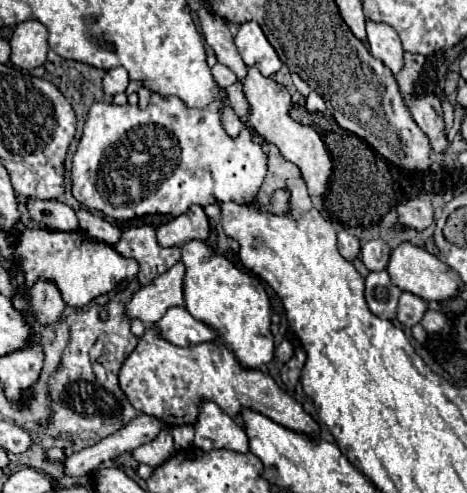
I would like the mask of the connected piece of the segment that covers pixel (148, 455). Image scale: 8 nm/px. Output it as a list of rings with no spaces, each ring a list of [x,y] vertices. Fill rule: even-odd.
[[[163,428],[155,440],[133,450],[133,458],[139,464],[147,464],[147,466],[157,466],[167,458],[171,458],[173,454],[175,454],[175,442],[169,428]]]

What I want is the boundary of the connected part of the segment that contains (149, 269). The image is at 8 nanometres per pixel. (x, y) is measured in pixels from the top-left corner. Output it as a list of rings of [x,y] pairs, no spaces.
[[[131,226],[123,230],[123,238],[119,244],[115,244],[115,250],[125,256],[139,262],[139,286],[151,284],[159,274],[167,272],[173,264],[181,260],[179,248],[161,248],[157,246],[155,230],[151,226]]]

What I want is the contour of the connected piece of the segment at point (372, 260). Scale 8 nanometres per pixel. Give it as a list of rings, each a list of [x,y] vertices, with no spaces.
[[[381,238],[369,240],[361,248],[361,260],[367,266],[367,270],[385,270],[389,264],[389,256],[391,256],[391,246]]]

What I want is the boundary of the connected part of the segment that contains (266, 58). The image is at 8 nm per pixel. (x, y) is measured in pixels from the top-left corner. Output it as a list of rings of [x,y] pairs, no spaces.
[[[245,22],[237,36],[235,36],[235,46],[247,66],[259,68],[263,76],[273,76],[281,68],[281,60],[269,40],[265,38],[263,30],[259,28],[257,22]]]

